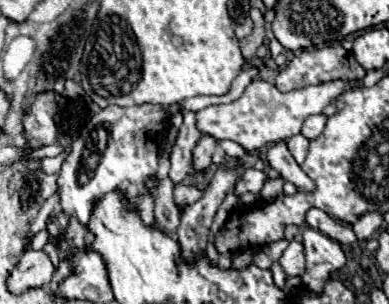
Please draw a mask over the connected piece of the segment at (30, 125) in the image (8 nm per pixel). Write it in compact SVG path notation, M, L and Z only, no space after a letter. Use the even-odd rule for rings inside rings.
M44 90L36 94L34 104L22 116L22 132L28 140L30 148L38 148L40 144L52 144L56 140L56 124L52 120L56 106L56 96L52 90Z

